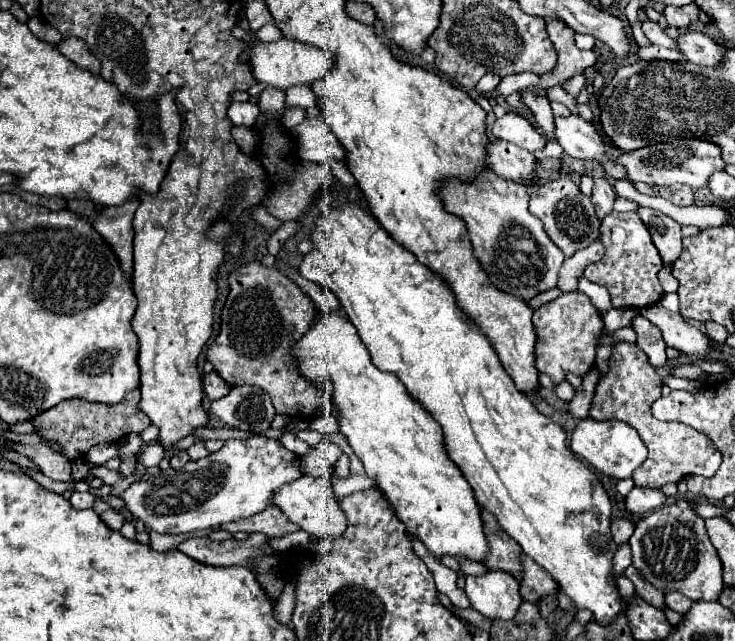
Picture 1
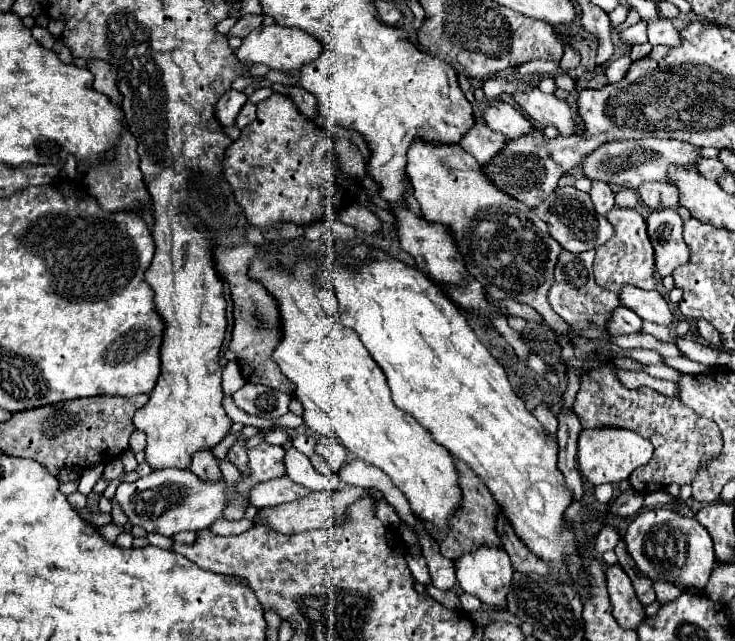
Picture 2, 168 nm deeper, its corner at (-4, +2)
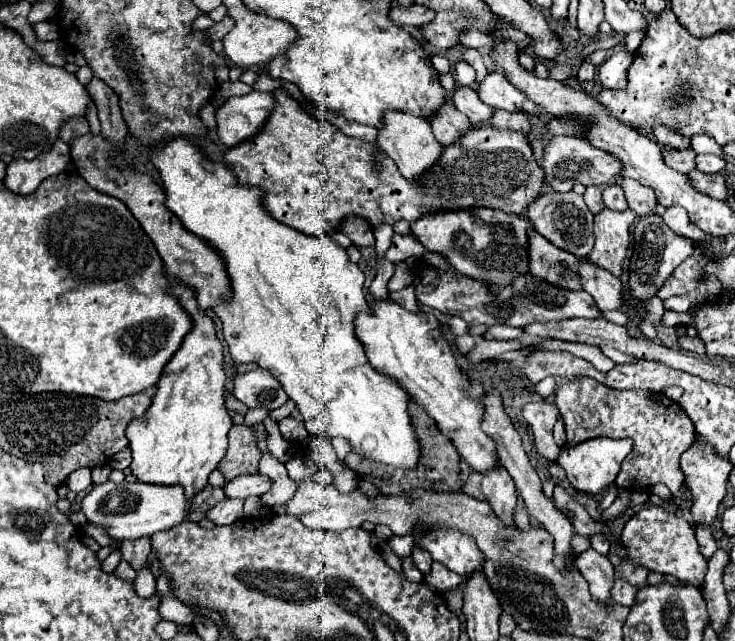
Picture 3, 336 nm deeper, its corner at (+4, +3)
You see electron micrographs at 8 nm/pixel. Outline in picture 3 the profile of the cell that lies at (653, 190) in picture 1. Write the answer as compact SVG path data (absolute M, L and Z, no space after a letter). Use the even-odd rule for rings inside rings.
M623 179L621 181L621 187L625 191L625 197L627 197L627 203L629 207L637 213L637 215L651 215L655 211L655 205L657 205L657 195L651 187L645 187L633 179Z

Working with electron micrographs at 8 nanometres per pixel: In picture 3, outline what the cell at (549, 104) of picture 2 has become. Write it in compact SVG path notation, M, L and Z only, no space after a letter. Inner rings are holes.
M491 71L483 83L475 85L473 89L477 89L483 103L505 111L519 111L521 105L529 99L523 95L523 91L517 91L517 87L513 87L513 83L509 83L501 71Z

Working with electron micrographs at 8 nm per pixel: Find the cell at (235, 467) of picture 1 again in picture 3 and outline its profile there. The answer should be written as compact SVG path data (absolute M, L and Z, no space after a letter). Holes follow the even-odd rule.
M103 483L93 487L91 493L83 499L83 513L85 517L107 529L109 537L123 541L123 539L139 539L151 537L157 531L165 531L177 527L183 521L189 521L191 515L191 499L185 497L181 485L151 485L151 483Z

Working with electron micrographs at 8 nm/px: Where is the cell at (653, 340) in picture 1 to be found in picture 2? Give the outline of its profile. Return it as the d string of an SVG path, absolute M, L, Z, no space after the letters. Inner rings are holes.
M617 306L617 308L611 312L609 332L611 332L611 336L641 332L641 318L639 318L635 312L627 310L625 306Z

